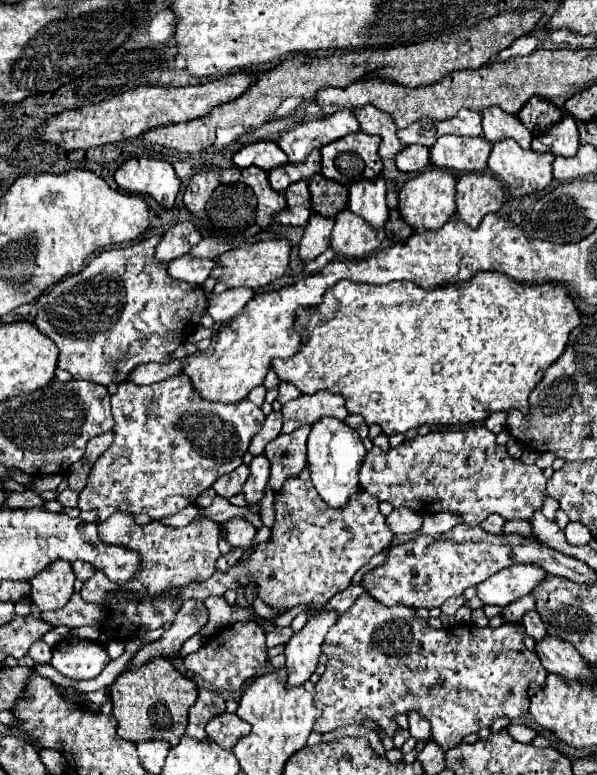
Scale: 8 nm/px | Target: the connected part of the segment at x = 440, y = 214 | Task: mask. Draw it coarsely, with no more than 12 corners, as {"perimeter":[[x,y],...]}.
{"perimeter":[[428,169],[402,187],[414,229],[440,229],[456,213],[456,177]]}

